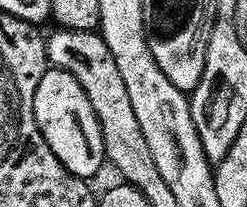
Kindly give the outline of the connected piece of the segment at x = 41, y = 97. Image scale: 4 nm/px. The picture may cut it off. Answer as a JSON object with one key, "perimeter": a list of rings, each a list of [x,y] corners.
{"perimeter":[[[50,67],[39,80],[34,109],[39,130],[59,161],[76,177],[92,179],[106,158],[100,124],[80,83],[69,72]]]}

